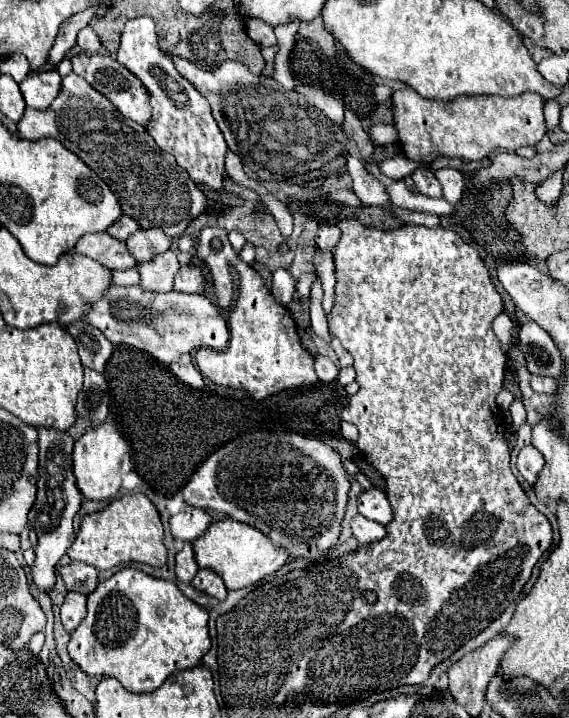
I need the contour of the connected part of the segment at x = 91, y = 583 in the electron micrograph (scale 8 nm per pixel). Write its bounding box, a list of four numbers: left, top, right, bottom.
[60,563,98,595]

